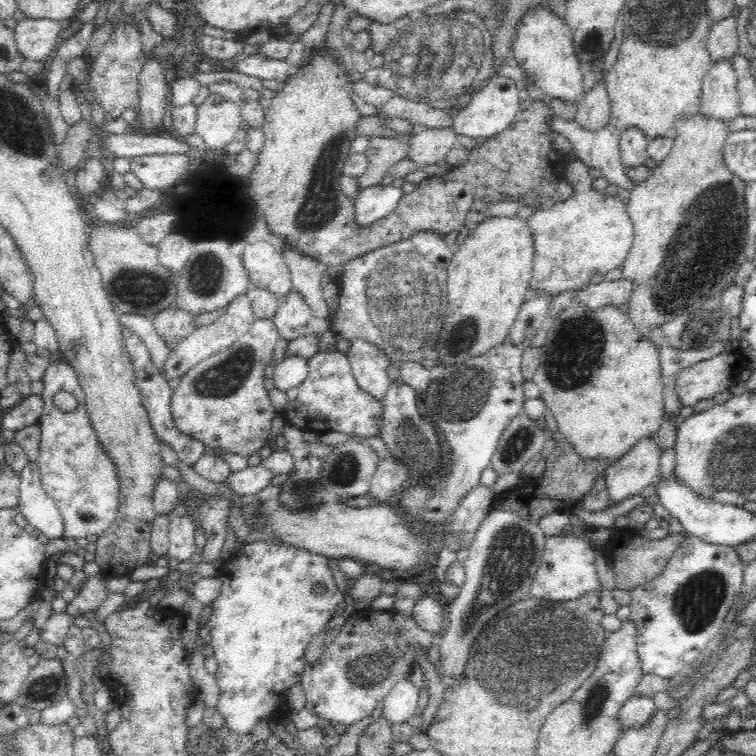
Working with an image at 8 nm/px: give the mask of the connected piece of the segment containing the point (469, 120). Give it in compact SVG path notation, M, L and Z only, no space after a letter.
M493 75L473 95L468 97L464 104L458 107L458 111L453 117L454 132L474 139L479 137L483 139L493 137L507 129L512 124L512 120L515 120L516 112L520 108L521 99L518 92L512 78Z

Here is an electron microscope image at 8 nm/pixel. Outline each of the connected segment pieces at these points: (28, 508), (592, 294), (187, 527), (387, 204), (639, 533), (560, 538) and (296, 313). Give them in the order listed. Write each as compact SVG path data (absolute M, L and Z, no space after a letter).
M29 461L22 470L16 510L25 516L30 526L38 528L40 534L45 534L49 538L61 538L63 535L62 515L54 499L43 489L36 461Z
M618 279L615 281L603 280L578 289L573 301L584 305L587 309L598 310L603 306L626 304L634 290L632 281Z
M168 513L169 524L169 547L167 553L176 558L181 563L190 560L196 550L194 544L194 532L198 528L198 523L186 515L174 515Z
M382 183L363 189L354 200L355 220L361 230L370 228L396 210L403 193L396 186L382 186Z
M614 528L609 540L600 549L615 573L615 588L631 591L636 586L645 585L662 574L666 563L672 558L681 543L680 534L671 534L666 538L647 538L648 530L643 528Z
M570 534L546 535L543 557L537 568L529 596L534 599L565 601L601 590L594 566L594 551L595 549L585 539Z
M294 289L281 299L273 322L279 337L289 342L302 336L322 335L329 329L328 322L314 317L304 297Z

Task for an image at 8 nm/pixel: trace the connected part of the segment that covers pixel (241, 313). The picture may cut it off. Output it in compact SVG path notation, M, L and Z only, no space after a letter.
M246 294L236 297L226 306L226 312L212 324L200 326L195 332L192 332L187 338L176 344L174 350L170 350L166 362L164 362L164 372L162 375L171 383L176 382L183 374L186 374L190 368L198 364L201 360L216 354L219 350L228 348L232 343L236 342L240 336L243 336L250 330L252 324L256 322L256 318L250 307L250 301Z

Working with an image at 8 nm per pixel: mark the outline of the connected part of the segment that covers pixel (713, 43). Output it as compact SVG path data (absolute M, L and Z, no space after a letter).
M731 14L711 24L706 49L713 63L730 59L736 54L739 43L736 24L736 17Z

